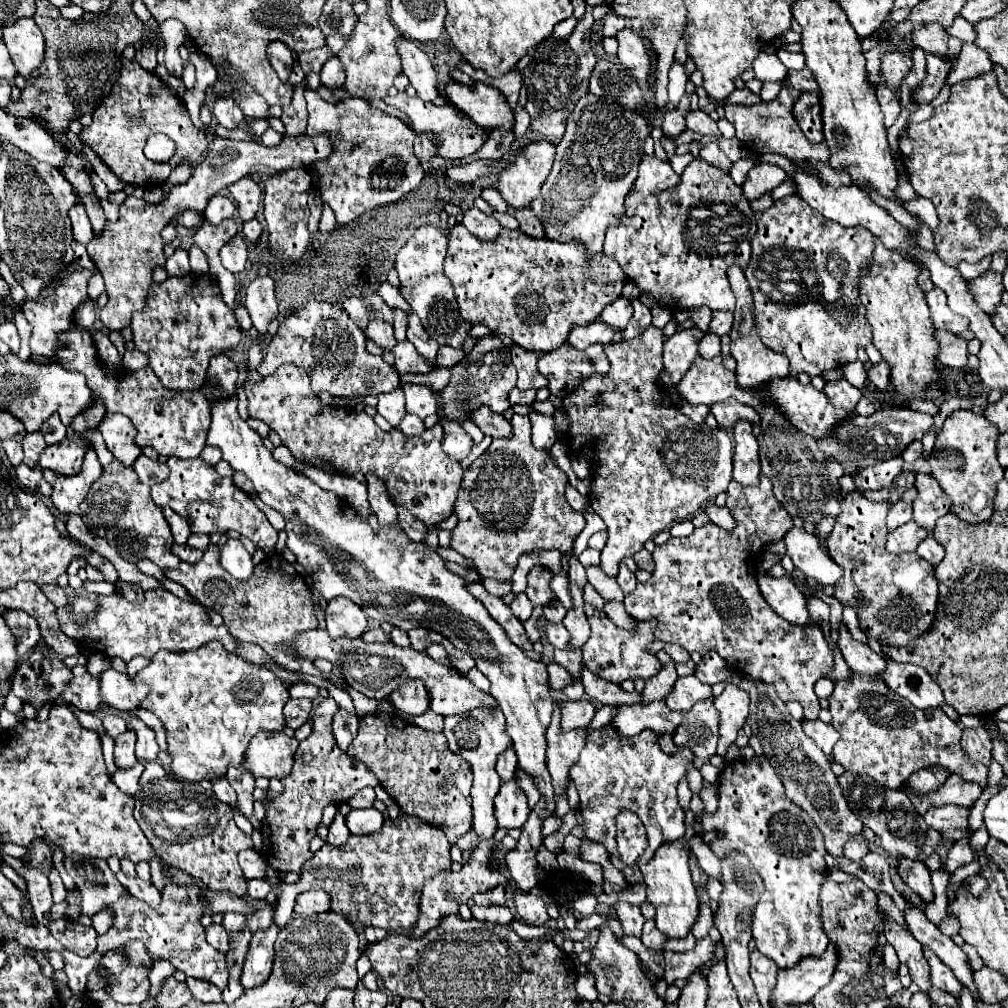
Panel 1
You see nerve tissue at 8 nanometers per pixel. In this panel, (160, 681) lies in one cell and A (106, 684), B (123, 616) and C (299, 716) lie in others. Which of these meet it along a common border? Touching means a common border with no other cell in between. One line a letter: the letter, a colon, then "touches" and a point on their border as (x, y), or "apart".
A: touches (140, 685)
B: touches (181, 651)
C: touches (283, 712)

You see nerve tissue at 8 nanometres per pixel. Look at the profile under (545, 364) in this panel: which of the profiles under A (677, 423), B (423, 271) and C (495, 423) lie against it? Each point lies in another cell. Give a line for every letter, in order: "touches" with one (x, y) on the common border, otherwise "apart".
A: touches (592, 374)
B: apart
C: apart

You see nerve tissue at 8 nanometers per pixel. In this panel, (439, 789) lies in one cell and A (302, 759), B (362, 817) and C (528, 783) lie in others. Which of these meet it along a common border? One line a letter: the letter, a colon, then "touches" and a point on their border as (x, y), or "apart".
A: touches (363, 764)
B: apart
C: apart

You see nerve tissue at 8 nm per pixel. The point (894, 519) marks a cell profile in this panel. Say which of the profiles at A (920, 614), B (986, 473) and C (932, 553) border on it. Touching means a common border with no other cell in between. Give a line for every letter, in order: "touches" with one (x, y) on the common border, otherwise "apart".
A: touches (886, 517)
B: apart
C: apart

